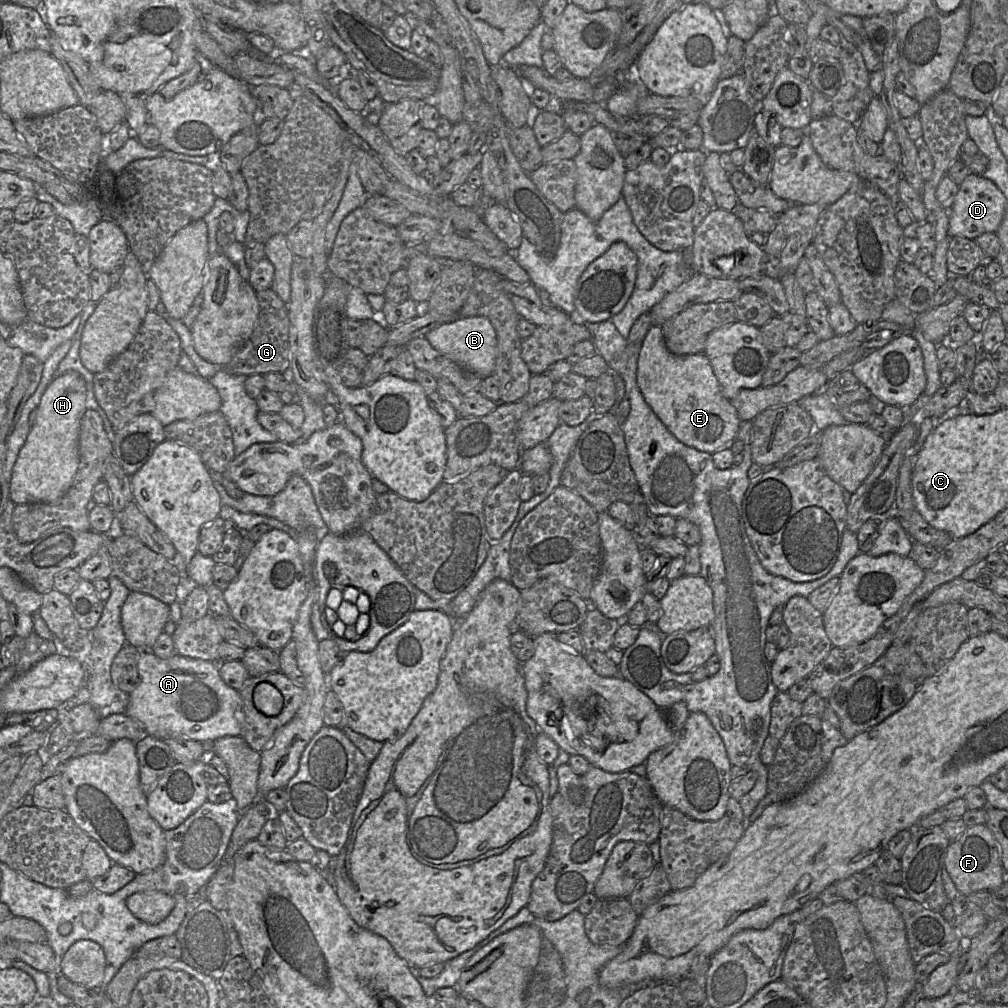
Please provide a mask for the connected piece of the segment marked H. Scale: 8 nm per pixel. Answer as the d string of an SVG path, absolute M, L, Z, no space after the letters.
M76 371L54 377L48 385L37 407L36 421L13 467L10 500L15 504L54 504L71 487L79 466L79 436L87 410L86 395L86 382Z

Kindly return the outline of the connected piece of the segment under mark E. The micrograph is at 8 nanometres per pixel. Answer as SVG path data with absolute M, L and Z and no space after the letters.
M651 326L642 342L637 360L637 385L651 410L683 444L713 454L729 449L736 439L741 420L730 400L722 395L708 358L704 354L676 355L669 352L660 326Z

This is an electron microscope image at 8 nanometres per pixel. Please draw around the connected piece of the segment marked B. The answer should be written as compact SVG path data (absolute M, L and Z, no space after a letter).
M486 317L458 318L451 323L441 324L429 331L425 338L431 346L444 356L482 379L492 375L497 356L497 335Z

